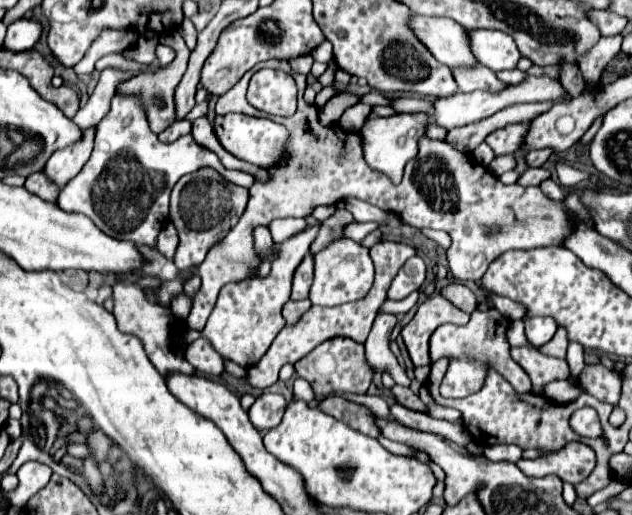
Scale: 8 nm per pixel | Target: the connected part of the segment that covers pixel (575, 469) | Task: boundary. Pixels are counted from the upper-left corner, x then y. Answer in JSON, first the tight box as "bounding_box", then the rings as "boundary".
{"bounding_box":[517,443,595,485],"boundary":[[[569,443],[565,451],[561,449],[559,453],[537,459],[521,459],[517,461],[517,467],[529,477],[545,477],[549,473],[555,473],[557,477],[561,477],[561,481],[577,485],[593,471],[595,453],[583,443]]]}

